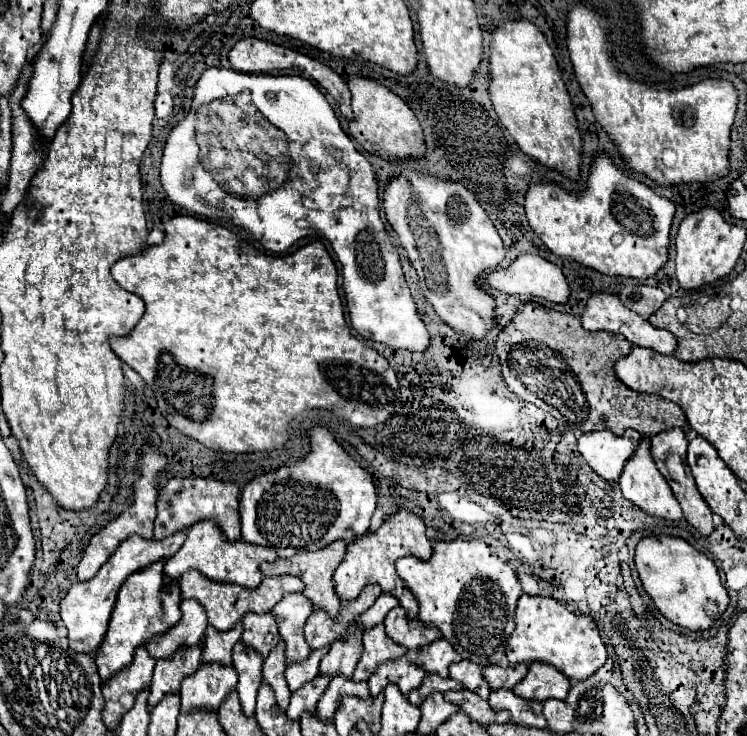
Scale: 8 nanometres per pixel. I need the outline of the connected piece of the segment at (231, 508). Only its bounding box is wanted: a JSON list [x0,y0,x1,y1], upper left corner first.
[154,478,240,542]

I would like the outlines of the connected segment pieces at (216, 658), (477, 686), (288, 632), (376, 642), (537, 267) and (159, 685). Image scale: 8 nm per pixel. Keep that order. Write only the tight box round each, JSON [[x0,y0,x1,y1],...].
[[202,624,242,664],[450,660,490,700],[272,594,312,664],[352,624,406,682],[486,254,570,304],[148,646,200,710]]

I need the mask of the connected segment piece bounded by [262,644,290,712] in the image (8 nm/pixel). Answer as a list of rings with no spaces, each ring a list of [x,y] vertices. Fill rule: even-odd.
[[[278,644],[276,648],[272,648],[268,658],[264,660],[262,678],[264,678],[264,682],[268,682],[272,686],[276,704],[282,712],[288,708],[288,702],[290,702],[290,692],[288,692],[288,686],[286,686],[286,680],[284,680],[284,670],[286,670],[284,646]]]

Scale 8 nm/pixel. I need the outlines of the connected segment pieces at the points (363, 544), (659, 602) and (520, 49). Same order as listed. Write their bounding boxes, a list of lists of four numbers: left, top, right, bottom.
[[334,510,432,620],[634,534,728,632],[488,18,582,178]]

